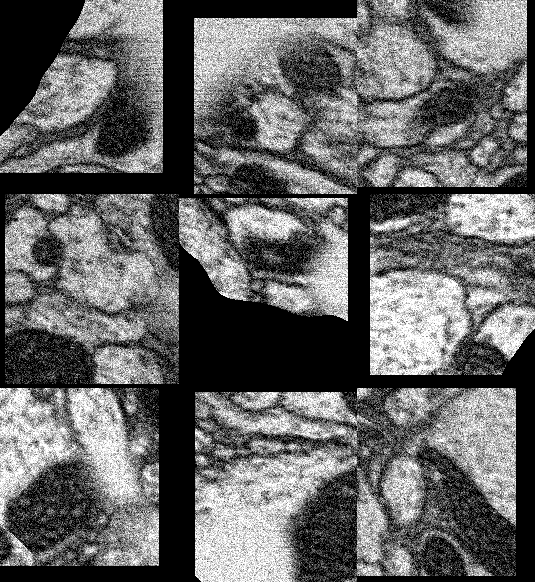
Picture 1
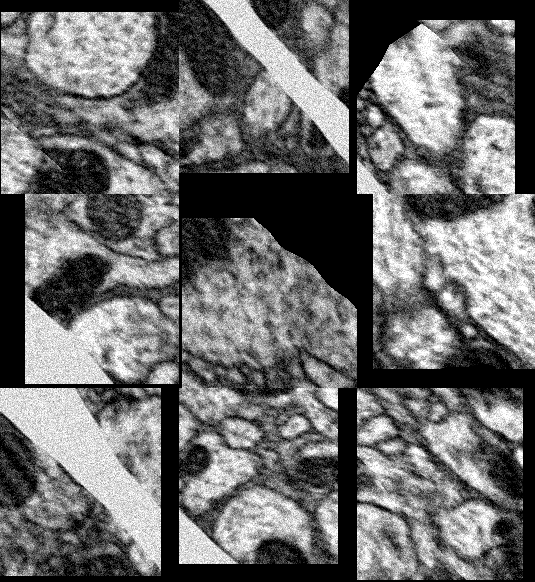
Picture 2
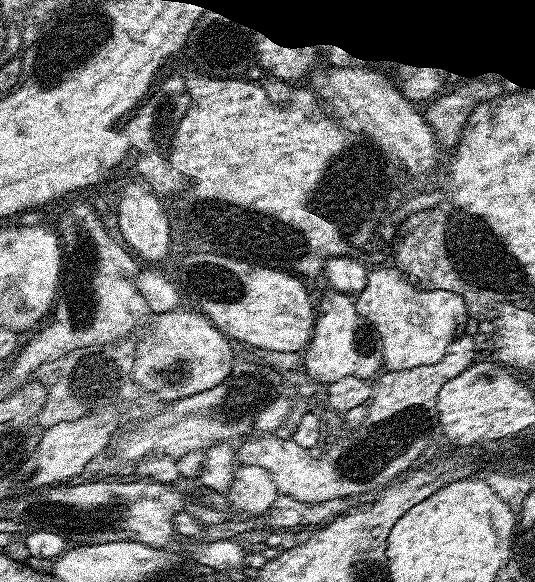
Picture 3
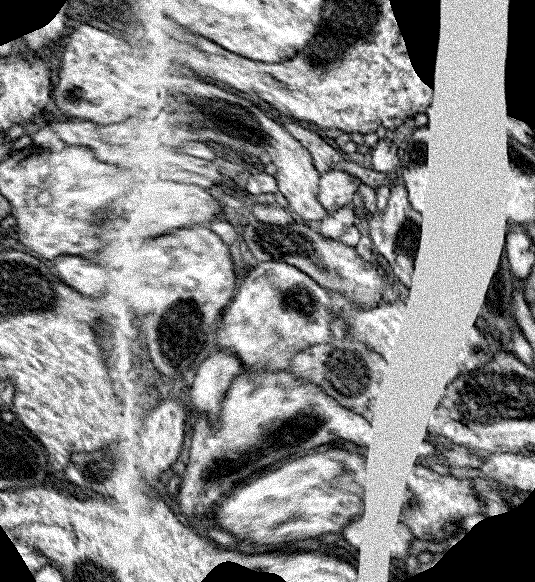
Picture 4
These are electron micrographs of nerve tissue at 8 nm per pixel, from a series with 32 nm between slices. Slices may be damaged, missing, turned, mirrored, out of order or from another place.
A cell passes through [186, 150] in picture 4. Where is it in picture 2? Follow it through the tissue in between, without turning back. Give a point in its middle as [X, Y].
[250, 411]

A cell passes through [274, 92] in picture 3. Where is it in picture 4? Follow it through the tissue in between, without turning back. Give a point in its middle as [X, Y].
[4, 391]

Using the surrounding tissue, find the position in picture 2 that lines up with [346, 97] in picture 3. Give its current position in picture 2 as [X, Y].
[395, 257]

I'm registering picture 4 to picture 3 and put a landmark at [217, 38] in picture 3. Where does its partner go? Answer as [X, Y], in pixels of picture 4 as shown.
[12, 465]

